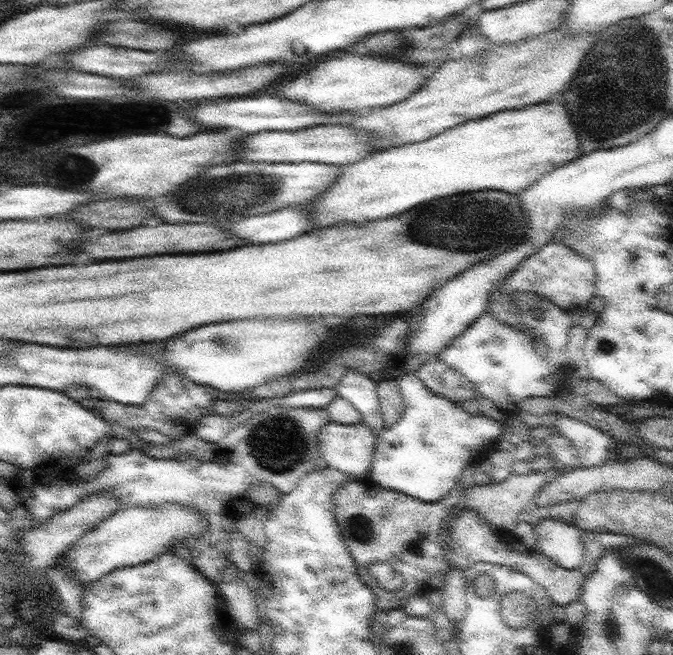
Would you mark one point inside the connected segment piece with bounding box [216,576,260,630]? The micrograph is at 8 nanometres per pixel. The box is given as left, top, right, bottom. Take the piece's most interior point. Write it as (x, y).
(241, 599)

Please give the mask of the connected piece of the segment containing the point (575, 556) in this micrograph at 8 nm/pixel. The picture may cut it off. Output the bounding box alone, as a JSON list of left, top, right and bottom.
[536,518,585,570]

